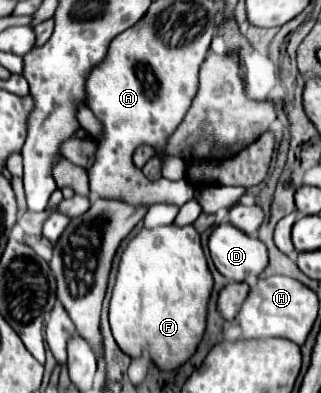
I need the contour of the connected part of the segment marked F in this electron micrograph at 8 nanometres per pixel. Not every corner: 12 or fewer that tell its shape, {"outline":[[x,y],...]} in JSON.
{"outline":[[193,226],[143,228],[111,296],[115,342],[159,370],[205,334]]}

